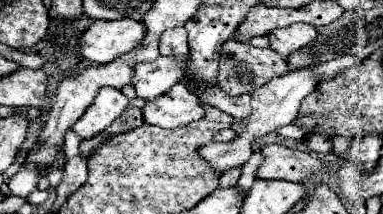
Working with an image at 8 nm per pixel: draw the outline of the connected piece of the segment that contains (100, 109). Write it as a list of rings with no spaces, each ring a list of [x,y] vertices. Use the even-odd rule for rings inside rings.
[[[102,87],[92,105],[72,125],[72,129],[76,135],[80,135],[80,139],[94,137],[98,135],[98,131],[104,131],[126,107],[128,107],[128,97],[124,97],[122,91],[114,87]]]

